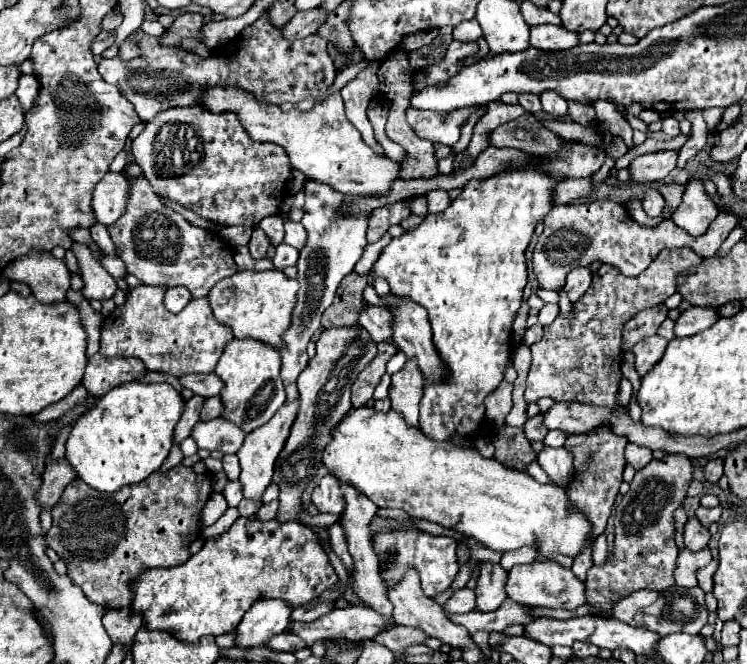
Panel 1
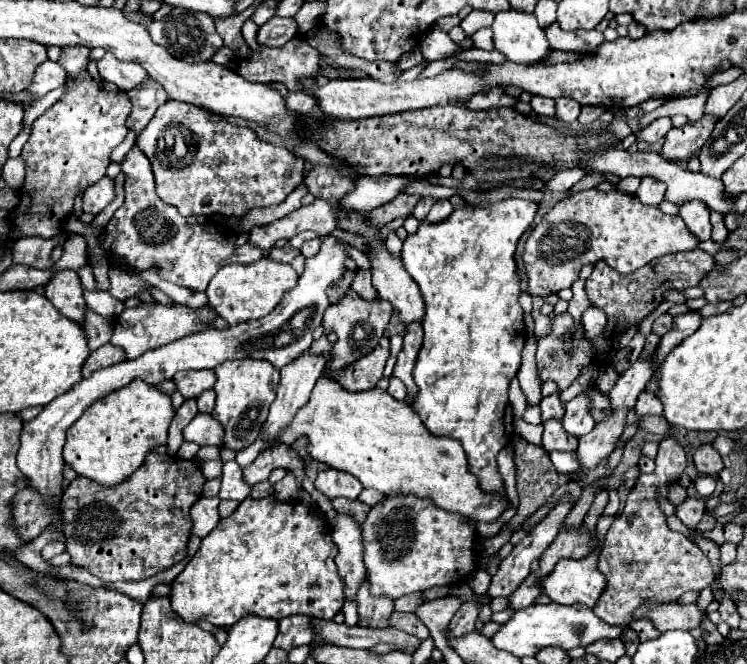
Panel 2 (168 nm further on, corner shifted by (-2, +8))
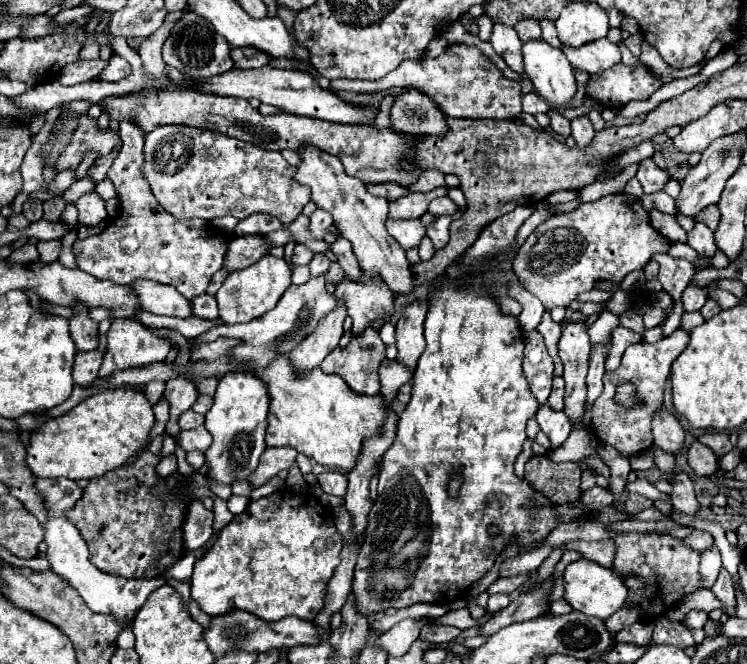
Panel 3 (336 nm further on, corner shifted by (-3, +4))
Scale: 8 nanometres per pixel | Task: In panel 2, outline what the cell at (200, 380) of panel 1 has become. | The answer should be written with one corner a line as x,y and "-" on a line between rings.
195,370
195,372
177,372
173,380
183,398
197,398
201,392
215,386
217,376
213,370

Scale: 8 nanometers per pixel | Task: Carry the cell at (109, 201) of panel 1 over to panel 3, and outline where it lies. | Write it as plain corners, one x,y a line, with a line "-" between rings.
88,192
82,198
78,198
76,208
78,208
78,224
82,226
98,226
108,218
104,200
100,200
96,192

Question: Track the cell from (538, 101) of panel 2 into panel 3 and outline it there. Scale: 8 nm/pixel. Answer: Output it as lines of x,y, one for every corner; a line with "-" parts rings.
548,112
548,116
550,116
550,128
552,128
556,134
568,138
570,132
572,132
570,120
566,120
564,116
560,116
560,114
556,114
556,112

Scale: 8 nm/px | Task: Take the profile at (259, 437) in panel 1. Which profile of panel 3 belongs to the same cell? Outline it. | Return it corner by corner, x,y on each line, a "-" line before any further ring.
338,304
330,314
326,314
318,322
312,334
308,334
296,348
292,348
290,360
300,374
320,366
322,360
338,346
338,340
344,334
342,330
344,318
346,318
344,304

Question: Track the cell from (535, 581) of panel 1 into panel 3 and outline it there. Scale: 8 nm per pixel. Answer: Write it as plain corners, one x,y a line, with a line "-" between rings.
580,558
572,564
568,564
566,572
564,572
564,586
566,586
566,594
564,598
570,602
570,606
574,610
580,610
586,616
594,616
600,620
608,620
614,612
622,610
628,598
628,588
624,586
622,578
618,578
610,568
604,568
592,560

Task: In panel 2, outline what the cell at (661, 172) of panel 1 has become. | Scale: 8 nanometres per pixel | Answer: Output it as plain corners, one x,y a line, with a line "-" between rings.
703,116
697,122
687,122
683,128
671,128
665,136
661,156
665,160
685,160
693,156
707,140
715,126
715,118

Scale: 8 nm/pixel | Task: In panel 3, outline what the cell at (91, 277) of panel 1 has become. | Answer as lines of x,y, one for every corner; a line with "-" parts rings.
138,280
134,286
136,294
140,294
140,304
144,310
162,316
176,316
176,318
190,318
192,316
192,302
184,298
172,286
160,286
150,280

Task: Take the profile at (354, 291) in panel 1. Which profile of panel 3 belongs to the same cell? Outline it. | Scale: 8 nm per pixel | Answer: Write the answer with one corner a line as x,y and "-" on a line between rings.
332,262
332,264
330,264
330,270
328,270
328,276
330,276
330,280
328,280
326,288
328,288
328,292
334,292
334,288
336,288
338,280
340,280
340,278
344,278
344,272
342,272
340,264

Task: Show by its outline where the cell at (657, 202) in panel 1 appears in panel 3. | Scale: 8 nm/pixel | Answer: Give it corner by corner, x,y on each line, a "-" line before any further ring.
646,158
638,164
638,174
636,178
640,180
642,188
646,194
652,194
652,192
658,192
658,190
664,190
664,184
668,182
668,172
660,170
652,158

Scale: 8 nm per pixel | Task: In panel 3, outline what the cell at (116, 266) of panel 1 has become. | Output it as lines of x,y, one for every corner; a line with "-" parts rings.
200,294
192,300
194,306
194,316
200,318
218,318
218,306
216,306
216,298
208,296
208,294

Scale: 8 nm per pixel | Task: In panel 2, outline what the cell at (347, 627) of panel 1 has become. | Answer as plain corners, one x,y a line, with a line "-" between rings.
391,612
391,616
389,616
391,620
389,620
389,626
391,628
399,628
399,630
403,630
403,632
407,632
407,634
413,634
413,636
417,636
417,638
421,638
421,640
425,640
427,636
429,636
429,630
427,630
427,626
423,626
423,622
413,614
413,612
407,612
407,614
403,614
403,612

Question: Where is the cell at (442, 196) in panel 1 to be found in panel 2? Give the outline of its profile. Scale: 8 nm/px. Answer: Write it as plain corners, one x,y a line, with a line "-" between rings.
437,200
431,208
431,212
427,214
427,222
439,222
439,220
445,220
453,210
453,204
449,200

